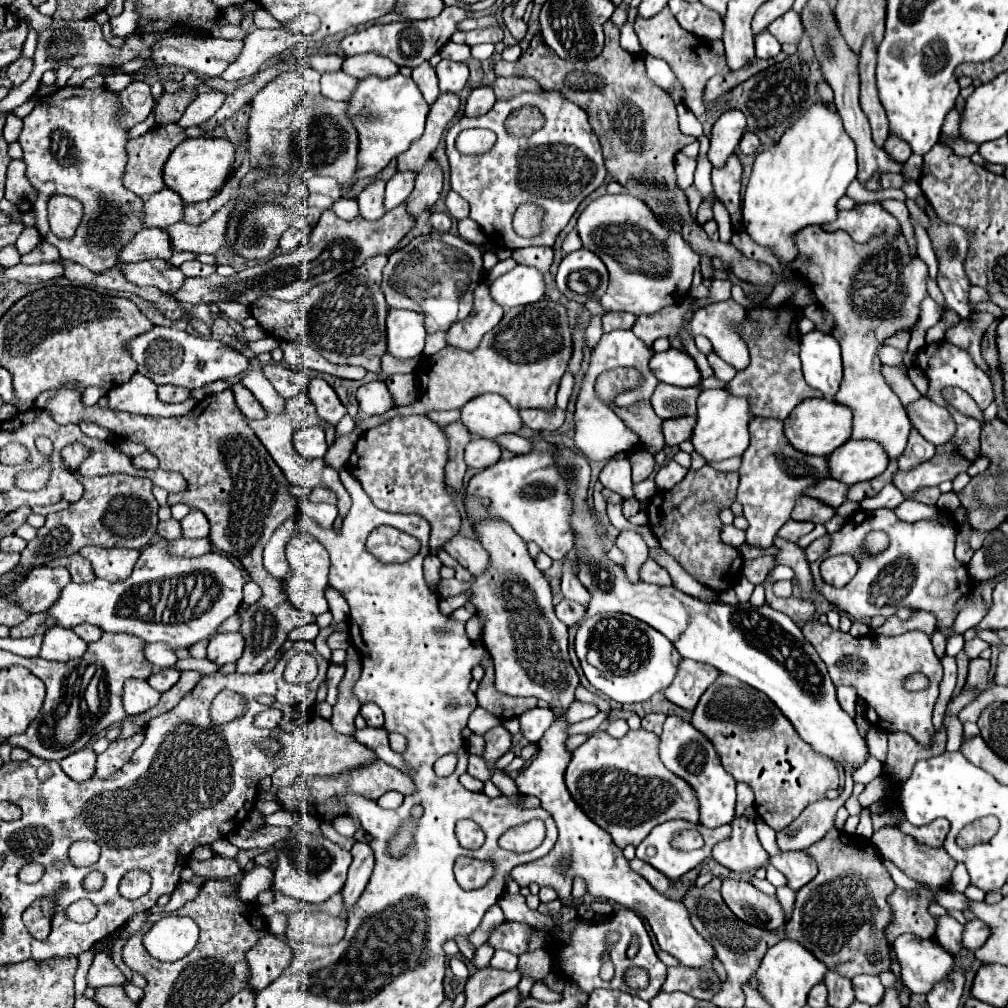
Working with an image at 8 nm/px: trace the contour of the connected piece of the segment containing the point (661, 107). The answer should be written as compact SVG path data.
M612 22L604 24L606 32L606 48L602 50L600 58L588 60L588 62L566 62L562 58L556 58L552 50L542 42L540 34L534 36L530 42L530 48L516 60L516 62L496 62L494 74L496 76L526 76L536 80L544 90L560 90L570 102L576 102L590 120L590 126L594 134L600 140L604 162L608 174L618 180L628 194L640 196L656 214L660 214L660 220L680 232L684 240L692 246L692 250L698 250L704 256L718 256L726 262L730 262L730 268L736 278L742 282L770 288L776 286L778 276L774 270L758 260L744 258L732 244L724 242L712 242L704 234L702 226L698 226L690 212L686 196L680 188L674 186L676 174L674 174L674 156L680 152L686 144L694 142L696 138L685 135L678 130L676 120L676 106L672 98L650 84L644 70L644 58L638 54L630 54L622 50L618 42L618 28L614 28Z

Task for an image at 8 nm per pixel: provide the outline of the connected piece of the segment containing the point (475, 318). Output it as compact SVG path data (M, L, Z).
M480 284L474 290L474 306L468 318L456 322L448 330L448 344L462 348L462 350L474 350L480 342L480 338L492 330L504 316L504 308L496 306L492 302L492 296L488 294L488 284Z

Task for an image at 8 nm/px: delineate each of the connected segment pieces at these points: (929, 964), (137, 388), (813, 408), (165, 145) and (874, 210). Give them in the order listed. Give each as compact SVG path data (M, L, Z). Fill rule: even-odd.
M902 934L894 940L892 948L902 966L900 978L914 994L928 994L932 984L942 980L954 964L952 954L948 954L934 938Z
M134 374L130 382L122 384L120 388L114 388L108 394L108 408L150 416L184 416L196 406L196 398L188 398L180 404L160 402L156 390L158 386L152 380L142 374Z
M810 398L800 402L784 420L784 432L796 450L812 456L828 456L852 438L852 410L828 398Z
M176 122L156 126L152 130L148 130L146 134L142 134L140 138L130 140L128 142L128 166L126 166L126 174L124 174L124 186L138 196L150 196L152 192L160 192L162 188L166 188L164 176L162 176L164 164L166 164L168 156L174 152L174 148L184 140L188 140L186 128L178 126Z
M860 204L854 210L840 210L838 220L828 224L828 230L844 230L854 238L854 242L868 242L872 236L884 232L892 234L898 228L898 220L880 204Z

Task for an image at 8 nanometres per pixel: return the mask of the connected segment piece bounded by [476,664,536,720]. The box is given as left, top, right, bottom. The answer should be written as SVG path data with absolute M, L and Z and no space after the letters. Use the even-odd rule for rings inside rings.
M492 664L484 666L484 678L480 680L480 688L476 692L480 708L500 716L502 720L508 720L508 718L514 718L536 706L536 698L512 698L512 696L506 696L502 692L494 690L492 670L494 670Z

